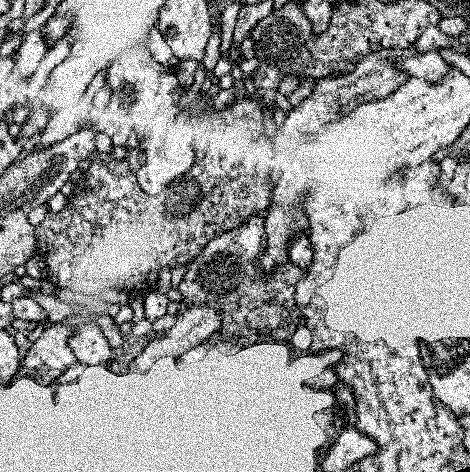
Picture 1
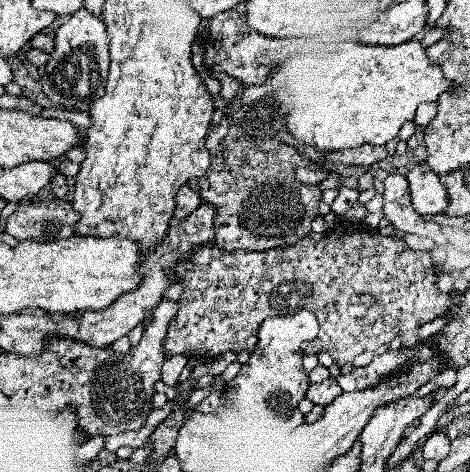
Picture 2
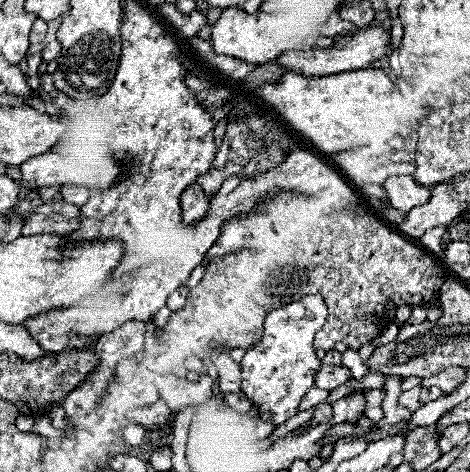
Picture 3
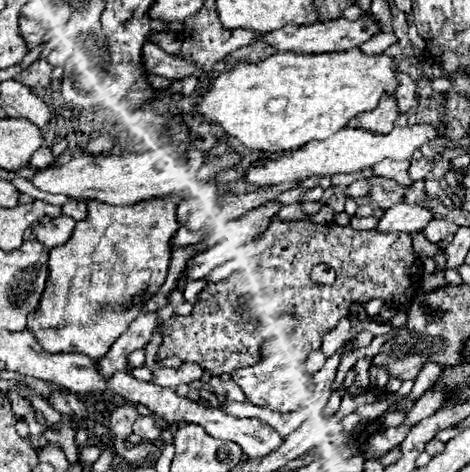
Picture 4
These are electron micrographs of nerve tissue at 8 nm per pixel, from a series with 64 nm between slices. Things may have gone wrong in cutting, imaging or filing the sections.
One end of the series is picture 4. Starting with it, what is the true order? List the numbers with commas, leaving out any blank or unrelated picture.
4, 3, 1, 2

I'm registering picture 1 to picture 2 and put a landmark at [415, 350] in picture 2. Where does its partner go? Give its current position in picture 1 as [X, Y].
[37, 193]

